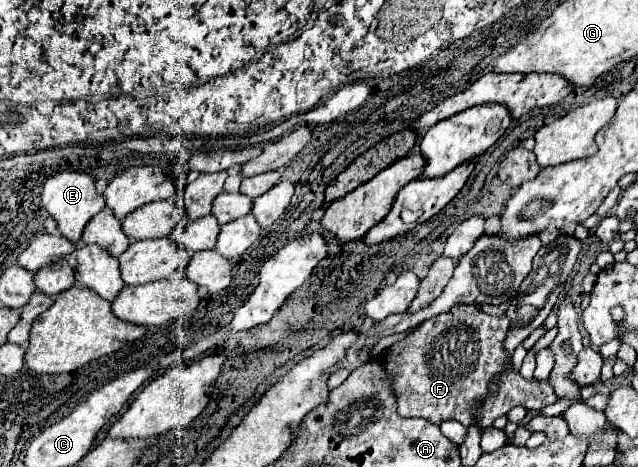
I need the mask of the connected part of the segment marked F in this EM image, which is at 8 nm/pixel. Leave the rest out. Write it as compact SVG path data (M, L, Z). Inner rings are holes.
M454 306L446 314L438 314L424 324L420 324L410 336L396 342L388 356L388 374L394 376L394 392L398 400L398 414L404 418L424 418L432 424L440 424L444 420L458 420L464 426L470 422L478 422L480 428L492 426L492 422L504 416L514 406L524 406L526 410L540 412L548 404L558 400L554 388L548 380L526 380L522 378L510 364L510 356L504 348L506 334L510 330L510 320L506 316L488 316L480 312L476 306ZM496 378L496 392L490 392L490 384Z

